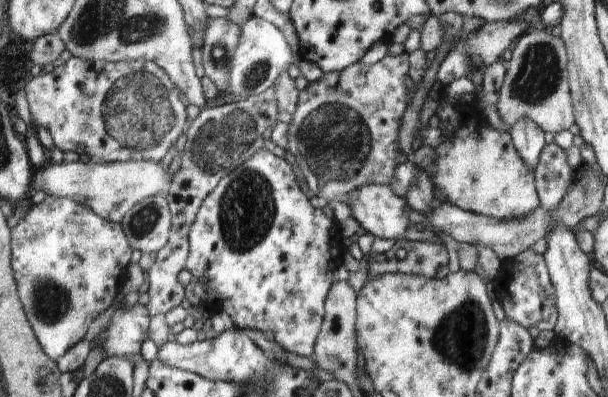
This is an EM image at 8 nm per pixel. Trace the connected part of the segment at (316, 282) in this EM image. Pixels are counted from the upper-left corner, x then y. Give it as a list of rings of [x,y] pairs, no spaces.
[[[260,148],[257,153],[253,153],[241,167],[237,167],[231,173],[225,175],[219,181],[217,187],[205,197],[191,225],[188,241],[190,249],[184,269],[189,271],[193,278],[203,285],[203,289],[207,293],[207,297],[205,297],[205,301],[202,304],[206,314],[225,311],[229,314],[238,330],[259,330],[263,333],[271,331],[275,336],[274,341],[285,351],[308,358],[314,353],[314,346],[323,324],[325,299],[334,283],[333,273],[341,262],[343,237],[339,224],[311,205],[308,192],[302,190],[298,184],[293,173],[292,164],[285,159],[277,157],[271,151],[266,151],[264,148]]]

